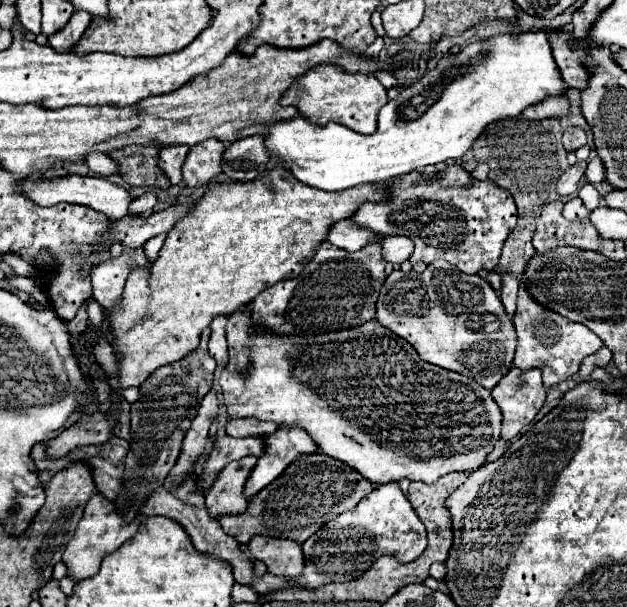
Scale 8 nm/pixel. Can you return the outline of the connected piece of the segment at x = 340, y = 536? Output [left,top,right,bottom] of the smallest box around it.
[288,482,426,588]

